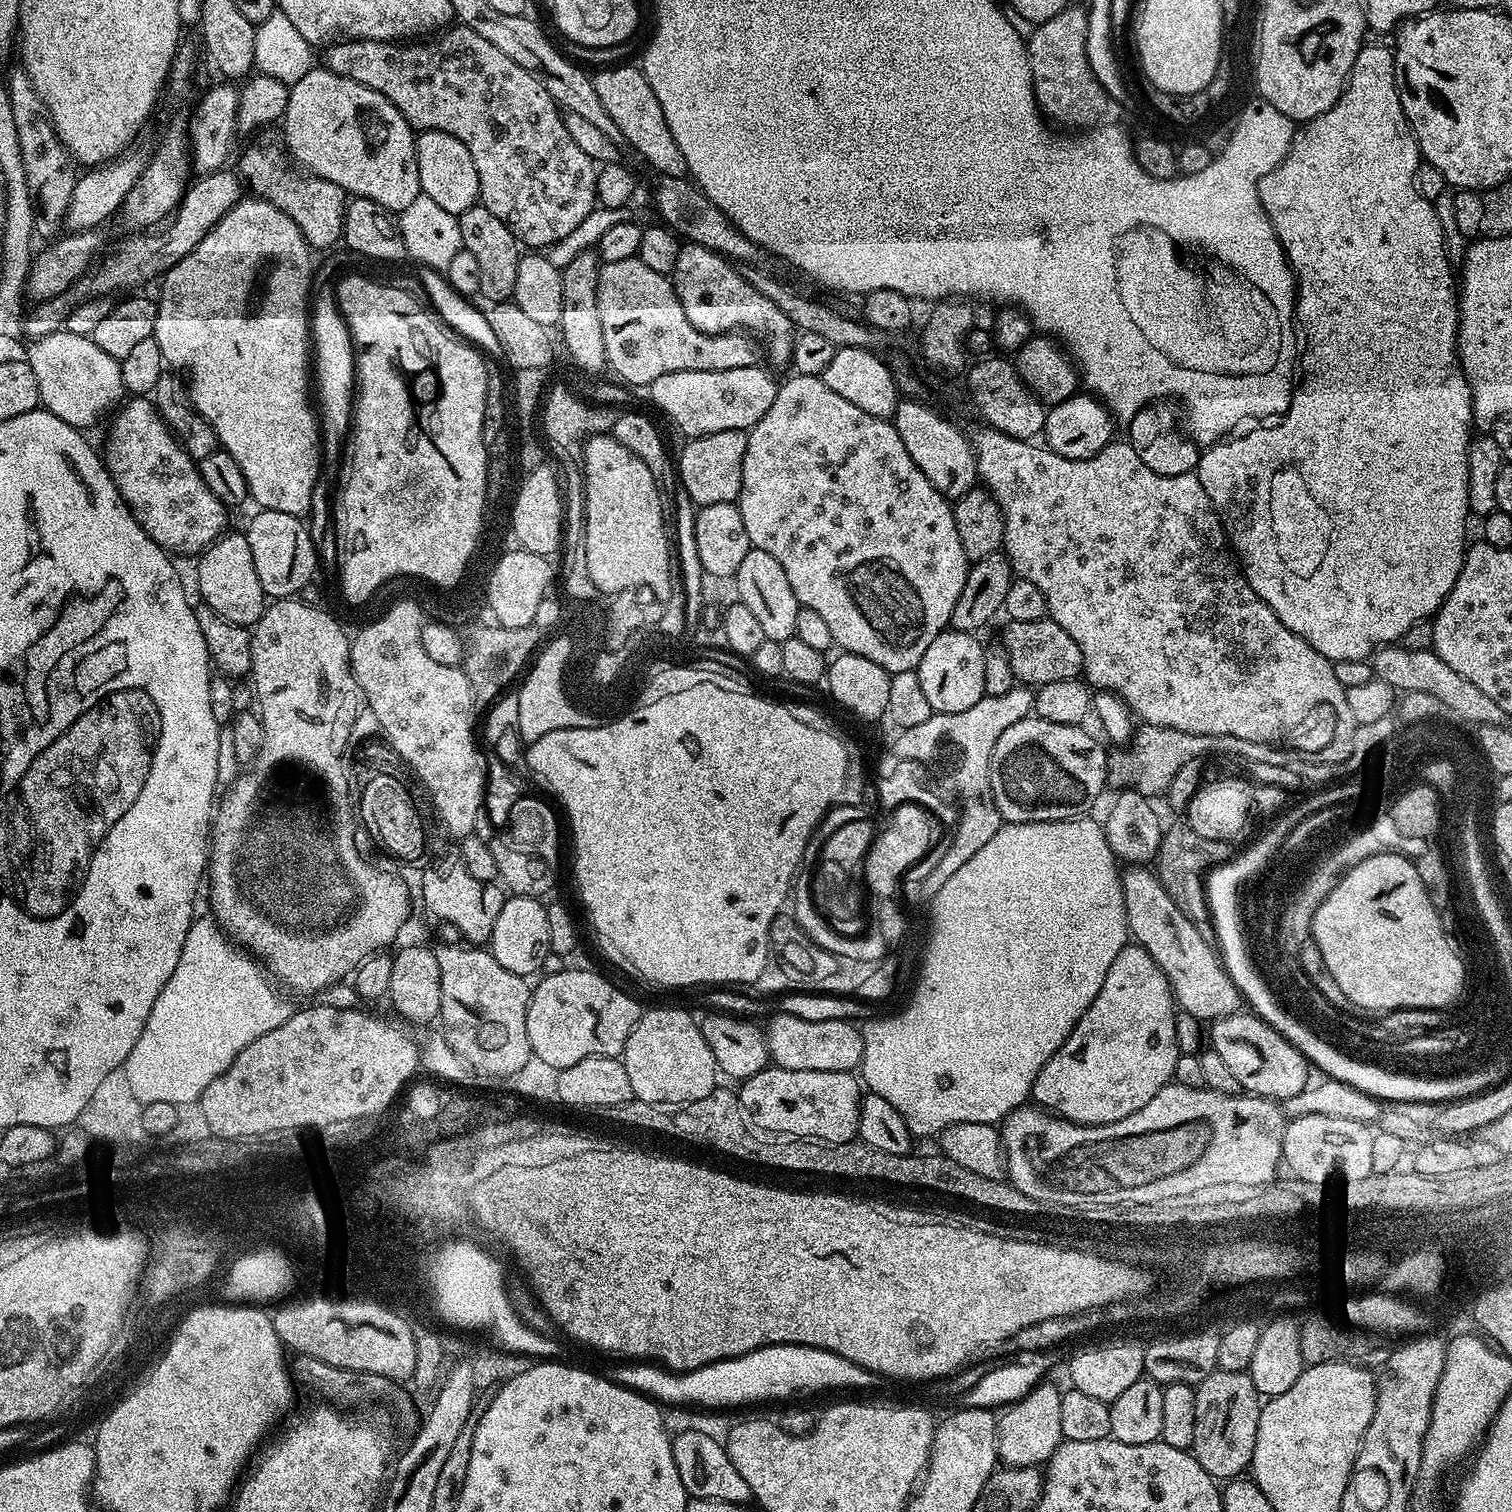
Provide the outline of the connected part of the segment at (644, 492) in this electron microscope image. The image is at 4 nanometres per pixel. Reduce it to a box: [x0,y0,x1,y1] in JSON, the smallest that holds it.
[583,434,670,596]

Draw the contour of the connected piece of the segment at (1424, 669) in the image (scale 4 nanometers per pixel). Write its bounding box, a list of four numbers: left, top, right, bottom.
[1370,646,1510,727]

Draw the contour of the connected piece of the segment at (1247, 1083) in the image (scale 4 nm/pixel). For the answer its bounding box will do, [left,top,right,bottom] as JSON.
[1210,1010,1309,1102]

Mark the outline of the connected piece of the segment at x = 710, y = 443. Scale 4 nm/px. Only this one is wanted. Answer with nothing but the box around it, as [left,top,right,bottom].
[678,429,748,506]

